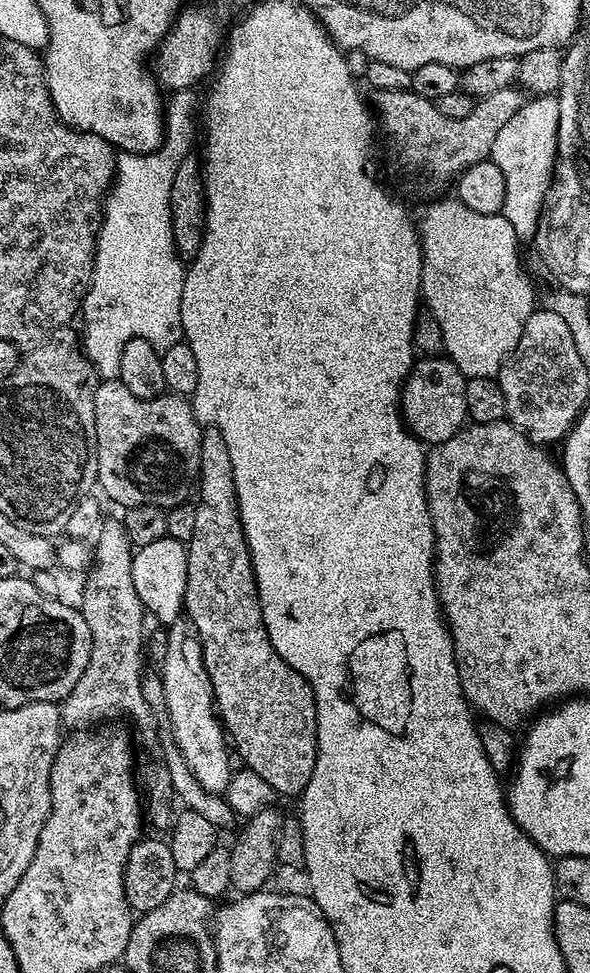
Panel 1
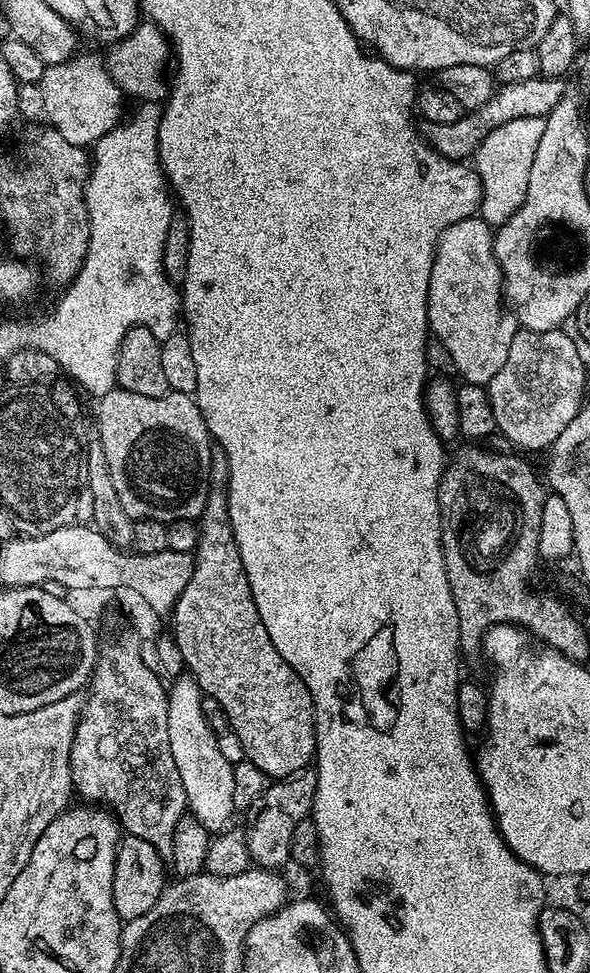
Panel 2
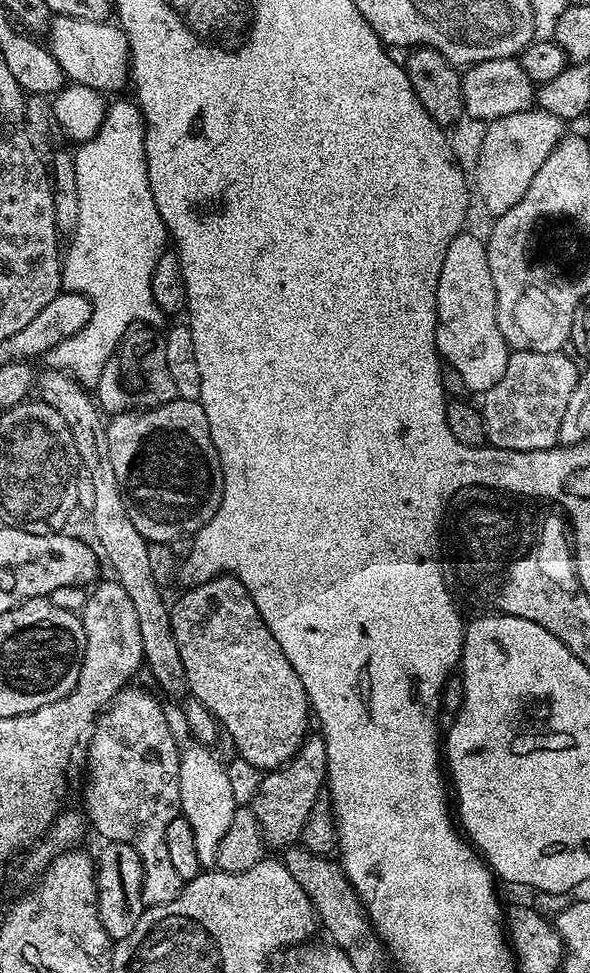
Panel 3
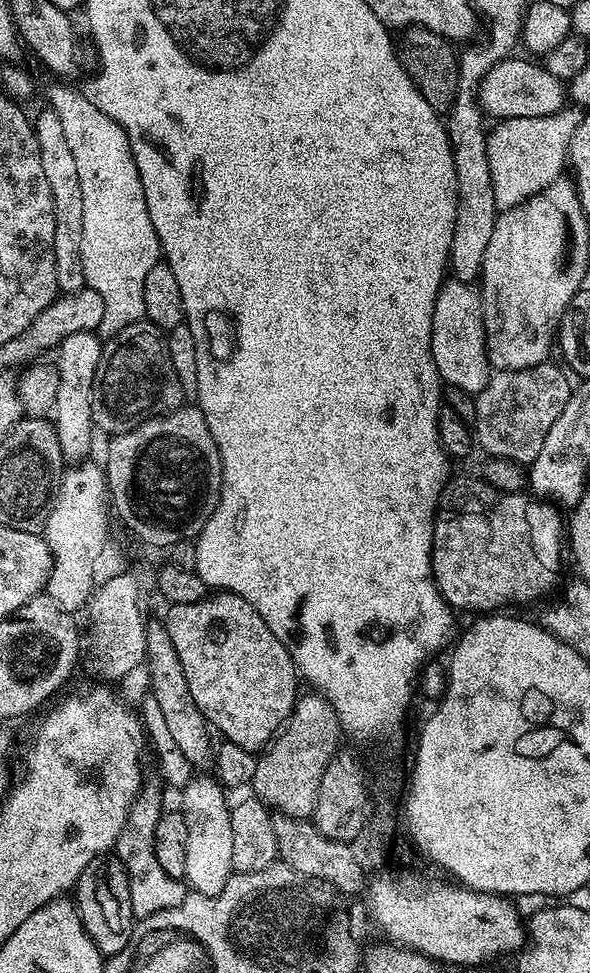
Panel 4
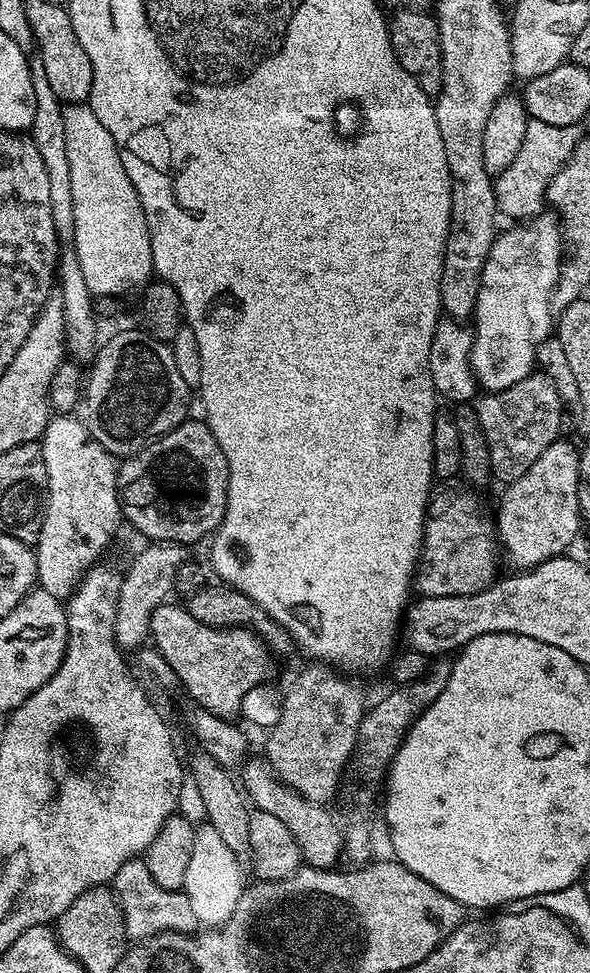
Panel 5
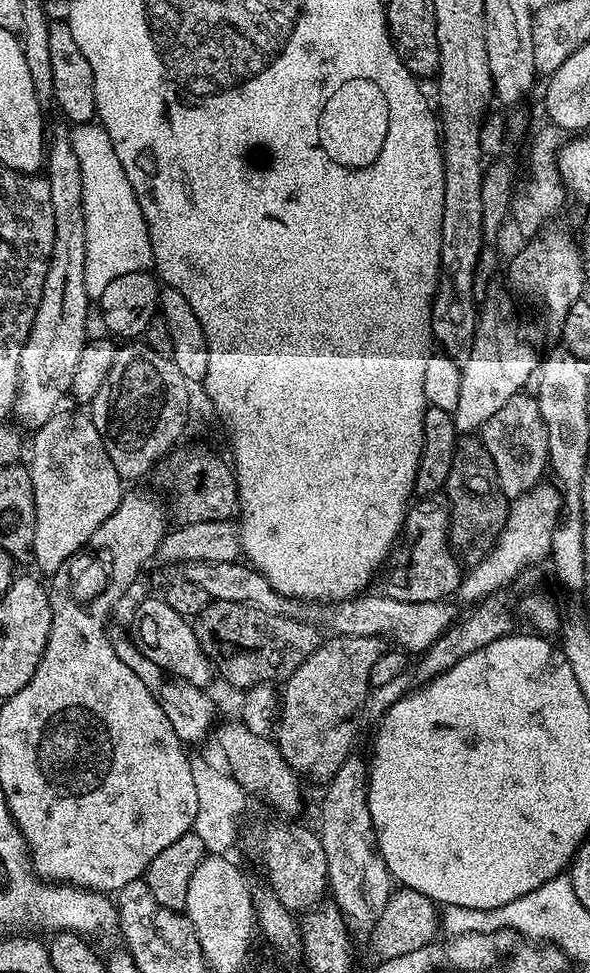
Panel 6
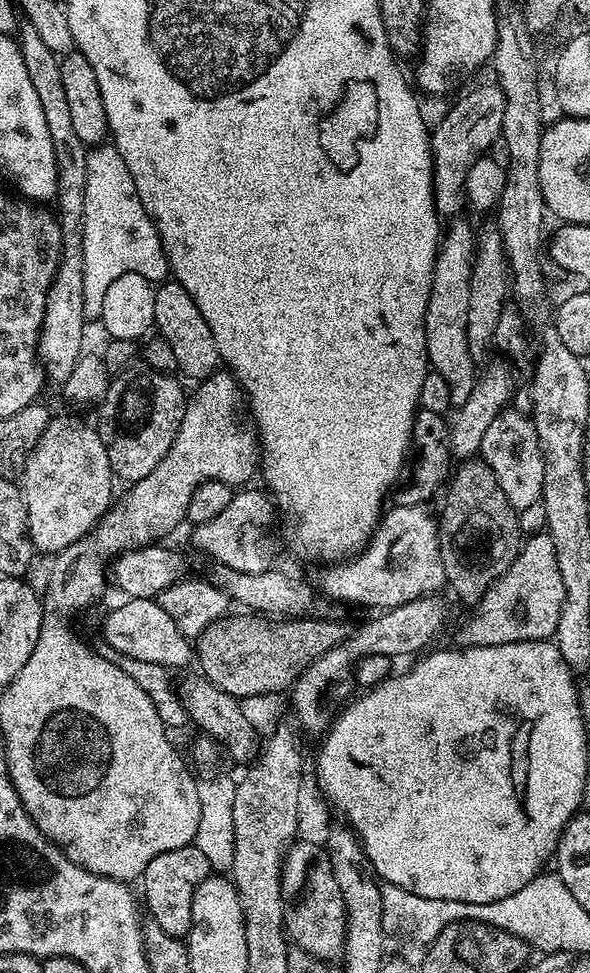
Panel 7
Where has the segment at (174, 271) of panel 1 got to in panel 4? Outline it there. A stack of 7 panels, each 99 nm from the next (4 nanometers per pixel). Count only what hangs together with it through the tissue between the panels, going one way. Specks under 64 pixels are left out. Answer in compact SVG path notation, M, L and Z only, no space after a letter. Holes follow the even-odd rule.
M64 82L58 88L52 88L52 92L42 92L42 96L62 122L67 145L78 166L78 183L82 188L83 203L81 262L85 285L98 290L106 302L106 314L102 316L98 332L104 338L119 336L122 330L126 330L126 326L139 324L145 319L142 286L146 286L146 274L150 274L150 270L154 270L154 266L162 260L158 234L146 210L142 178L132 157L126 130L122 130L122 126L110 118L110 114L102 114L102 110L98 110L98 106L94 106L89 97L84 97L79 90L70 88Z

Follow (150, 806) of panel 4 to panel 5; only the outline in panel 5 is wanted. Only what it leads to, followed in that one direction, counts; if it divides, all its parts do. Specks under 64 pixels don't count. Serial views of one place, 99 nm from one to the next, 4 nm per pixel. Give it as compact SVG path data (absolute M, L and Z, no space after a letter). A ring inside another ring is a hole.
M143 859L128 860L116 877L110 881L110 887L116 894L116 900L122 910L122 918L126 926L129 941L143 942L163 932L195 933L198 921L194 914L194 906L190 906L190 898L183 892L162 890L158 882L154 882L150 870Z

